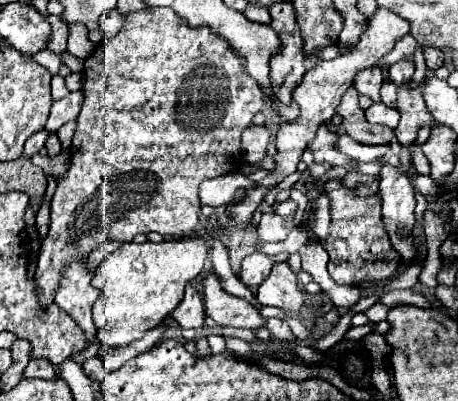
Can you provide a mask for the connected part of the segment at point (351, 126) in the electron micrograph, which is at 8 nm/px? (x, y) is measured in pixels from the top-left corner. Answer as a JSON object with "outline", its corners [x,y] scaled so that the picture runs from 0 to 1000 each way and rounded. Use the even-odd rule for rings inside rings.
{"outline":[[[773,224],[747,239],[747,254],[738,259],[734,279],[747,289],[747,324],[786,359],[803,364],[847,359],[860,334],[856,319],[847,314],[817,314],[799,304],[795,274],[782,264],[782,229]]]}

